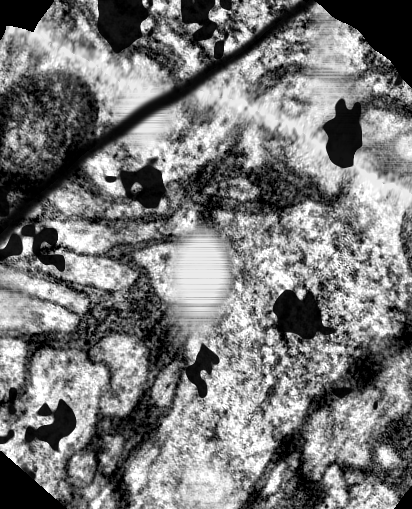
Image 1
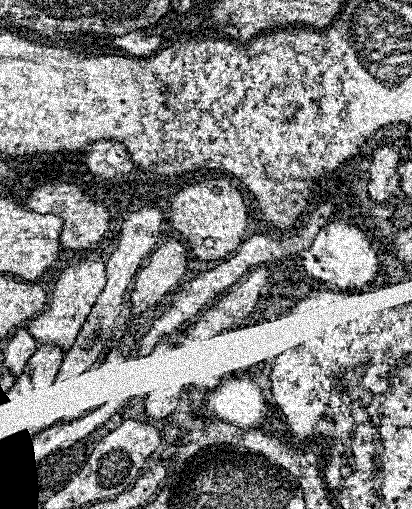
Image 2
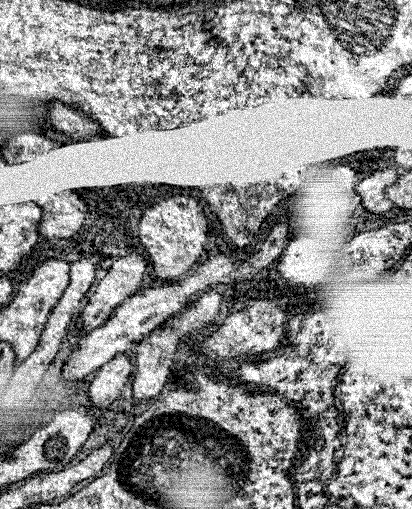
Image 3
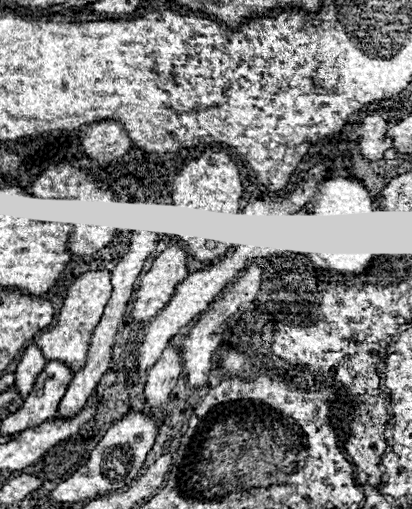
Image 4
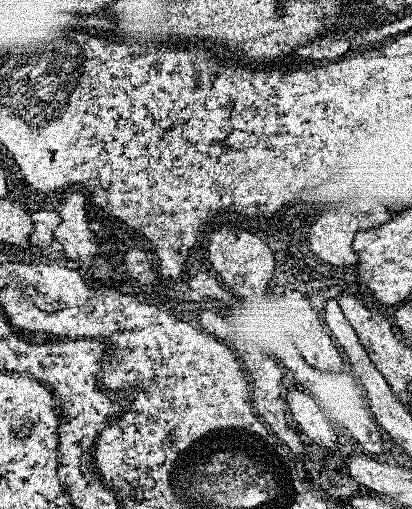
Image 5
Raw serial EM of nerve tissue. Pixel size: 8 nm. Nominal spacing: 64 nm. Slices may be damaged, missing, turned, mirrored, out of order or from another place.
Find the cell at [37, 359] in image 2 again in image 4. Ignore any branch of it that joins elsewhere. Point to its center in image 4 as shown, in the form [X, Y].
[42, 404]

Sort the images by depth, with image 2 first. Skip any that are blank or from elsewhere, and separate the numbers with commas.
2, 4, 3, 1, 5

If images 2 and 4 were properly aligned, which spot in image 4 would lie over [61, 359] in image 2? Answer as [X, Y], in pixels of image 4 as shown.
[71, 370]

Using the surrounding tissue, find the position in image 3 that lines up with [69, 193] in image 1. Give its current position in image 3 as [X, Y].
[154, 363]

